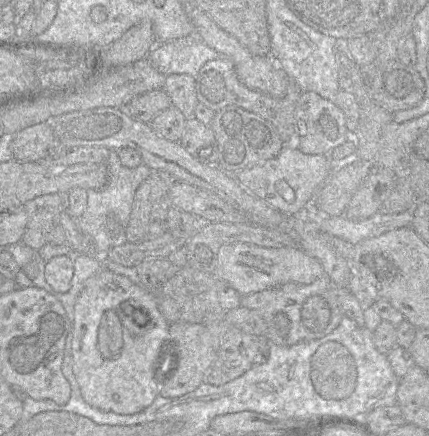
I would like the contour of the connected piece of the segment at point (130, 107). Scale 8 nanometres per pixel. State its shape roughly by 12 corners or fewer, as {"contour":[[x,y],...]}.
{"contour":[[159,89],[134,97],[123,108],[150,124],[171,106]]}

